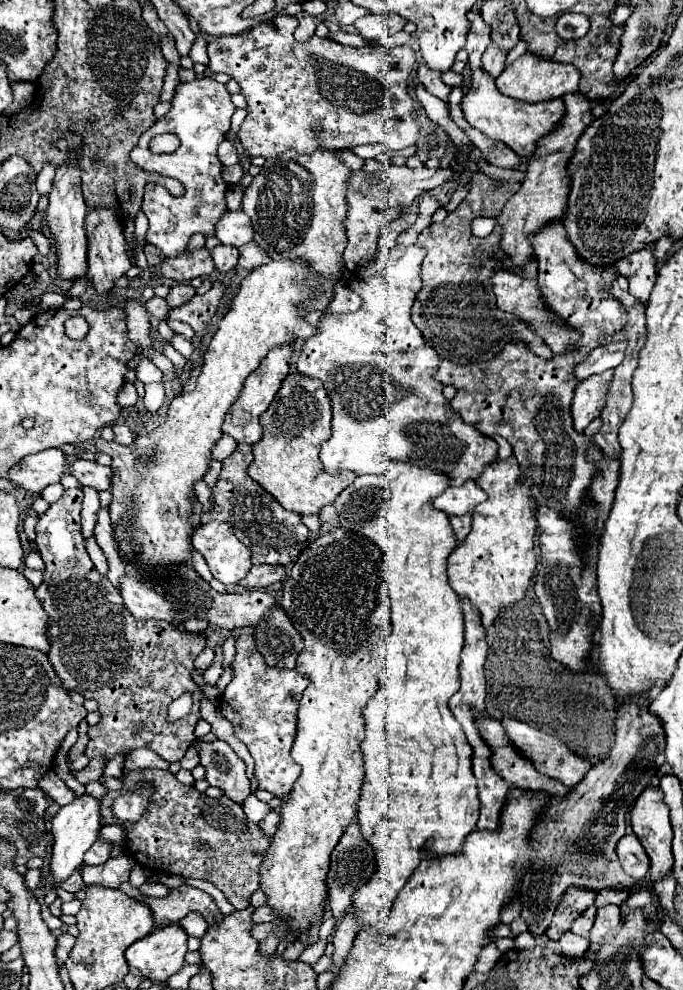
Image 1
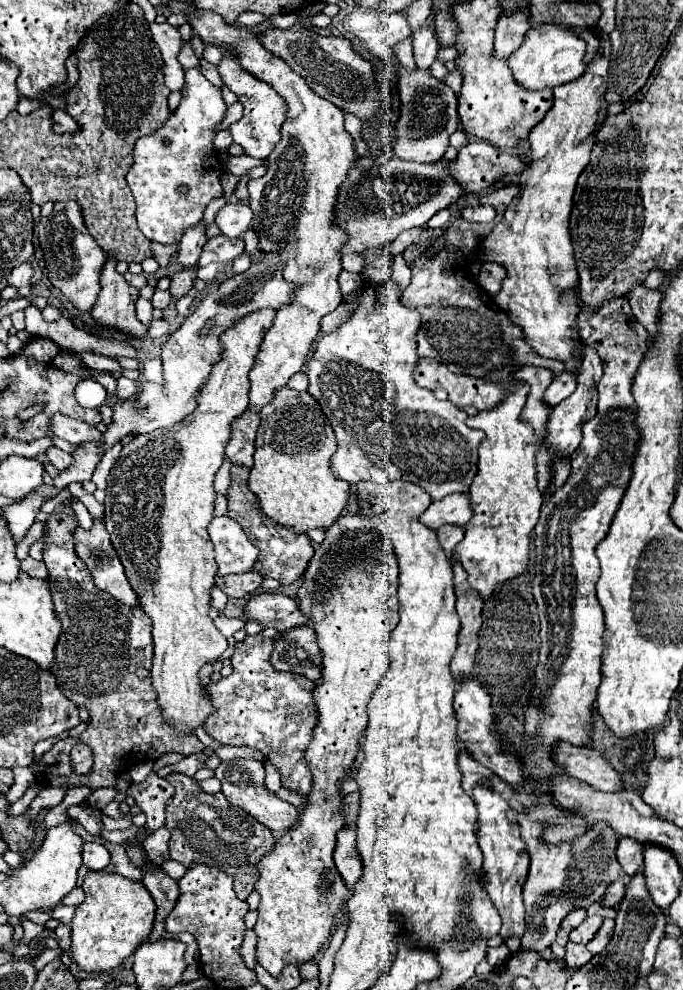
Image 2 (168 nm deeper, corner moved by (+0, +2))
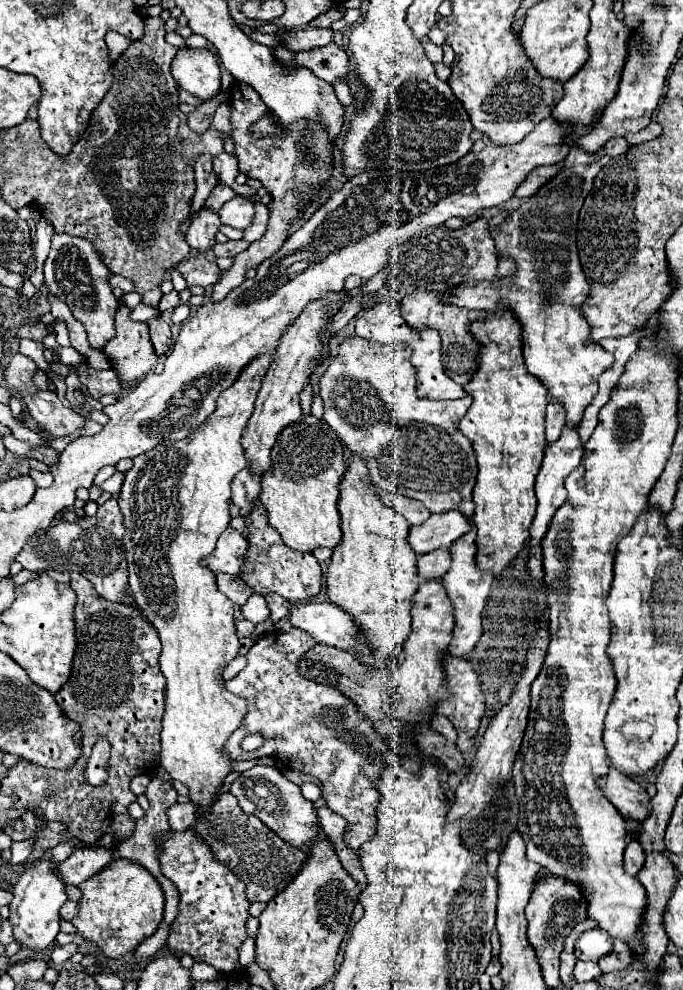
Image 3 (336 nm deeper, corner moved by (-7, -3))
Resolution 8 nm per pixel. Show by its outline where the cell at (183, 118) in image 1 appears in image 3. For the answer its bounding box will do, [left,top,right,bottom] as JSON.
[171,48,221,102]

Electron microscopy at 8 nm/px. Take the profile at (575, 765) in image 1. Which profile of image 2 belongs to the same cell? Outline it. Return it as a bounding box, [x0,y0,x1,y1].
[552,743,624,793]

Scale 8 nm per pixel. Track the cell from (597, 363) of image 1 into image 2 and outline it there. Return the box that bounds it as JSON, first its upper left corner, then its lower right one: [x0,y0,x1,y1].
[542,371,576,407]

